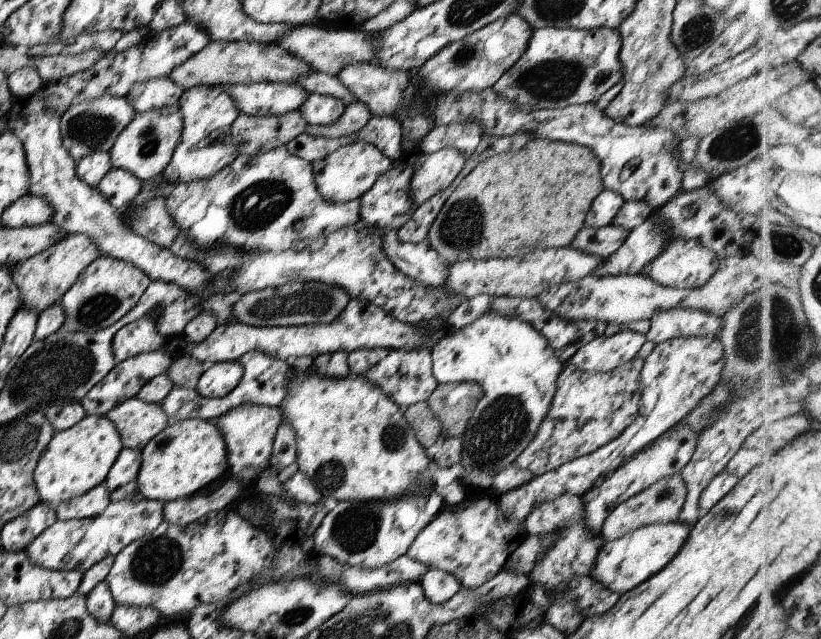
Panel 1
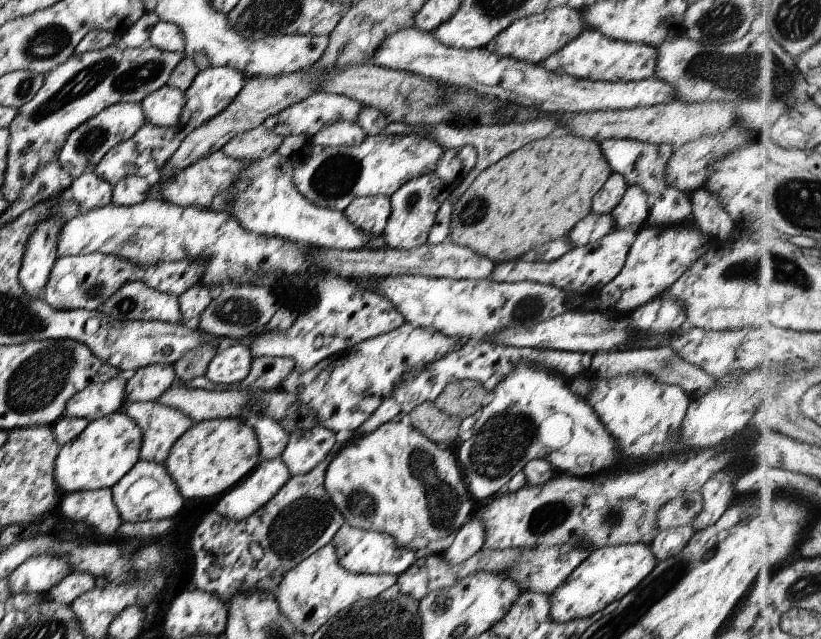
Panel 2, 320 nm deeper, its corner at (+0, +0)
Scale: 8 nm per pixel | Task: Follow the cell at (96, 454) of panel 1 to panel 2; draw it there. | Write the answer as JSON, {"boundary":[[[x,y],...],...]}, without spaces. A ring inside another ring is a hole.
{"boundary":[[[122,410],[89,421],[55,457],[52,477],[60,494],[110,489],[139,460],[141,441],[141,429]]]}

